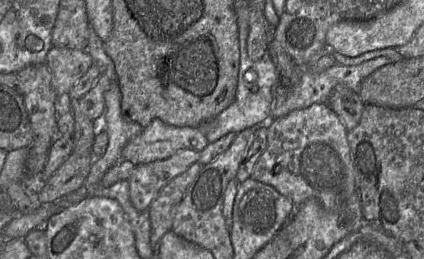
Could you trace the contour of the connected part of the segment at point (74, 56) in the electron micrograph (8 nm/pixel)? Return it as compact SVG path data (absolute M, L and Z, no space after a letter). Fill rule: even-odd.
M53 46L45 59L51 73L51 82L57 97L69 94L73 86L93 64L86 50L76 50Z

